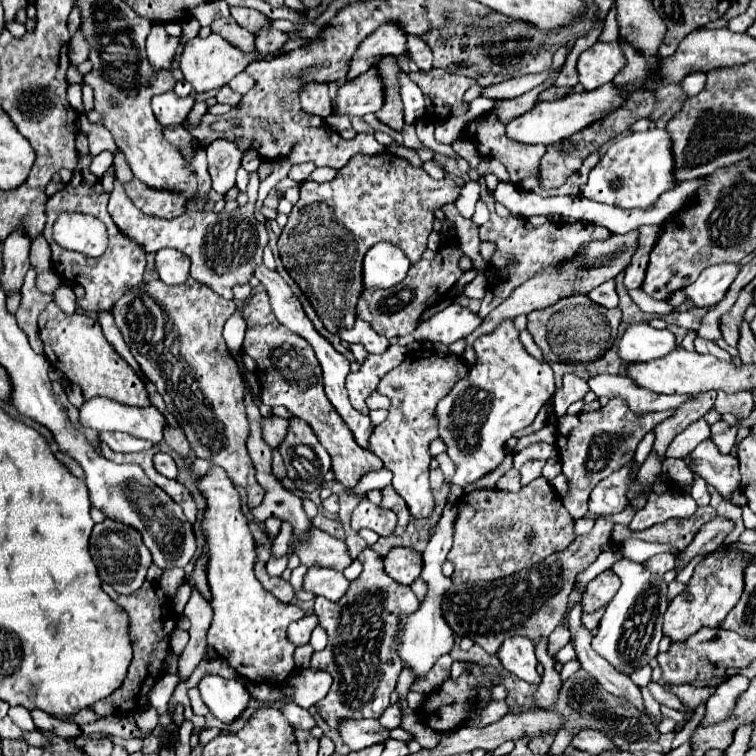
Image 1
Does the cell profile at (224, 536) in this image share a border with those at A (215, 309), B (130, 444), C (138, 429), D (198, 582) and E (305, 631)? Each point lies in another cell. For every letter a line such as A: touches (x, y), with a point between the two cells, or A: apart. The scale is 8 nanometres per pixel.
A: touches (226, 473)
B: apart
C: apart
D: touches (206, 575)
E: touches (287, 630)

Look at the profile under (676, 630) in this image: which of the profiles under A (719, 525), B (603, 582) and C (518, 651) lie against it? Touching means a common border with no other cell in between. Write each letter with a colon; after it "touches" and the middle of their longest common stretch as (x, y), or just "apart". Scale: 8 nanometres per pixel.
A: touches (714, 550)
B: apart
C: apart

